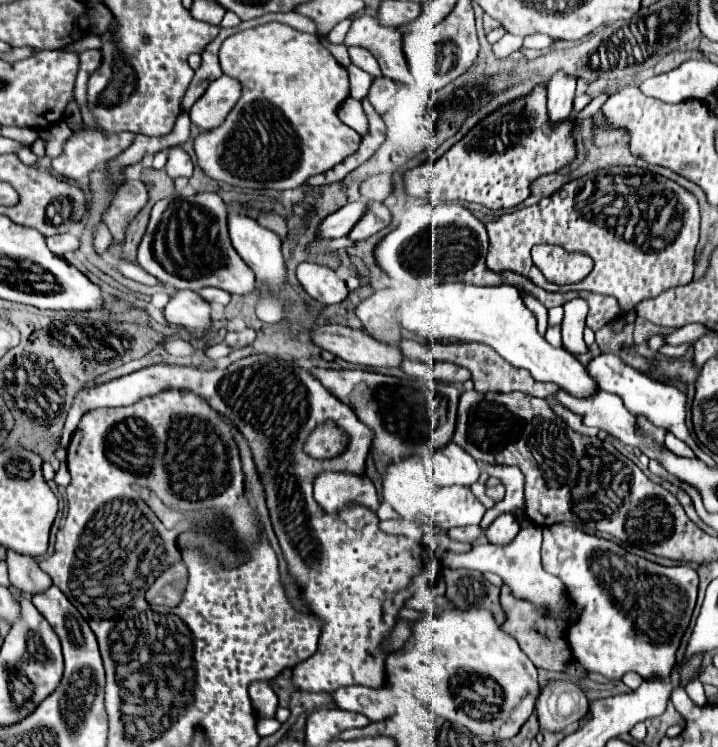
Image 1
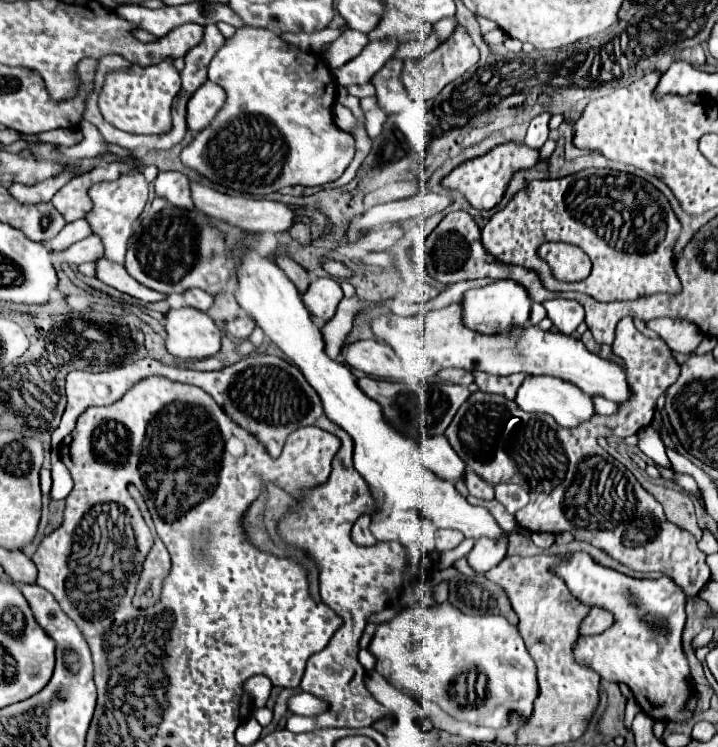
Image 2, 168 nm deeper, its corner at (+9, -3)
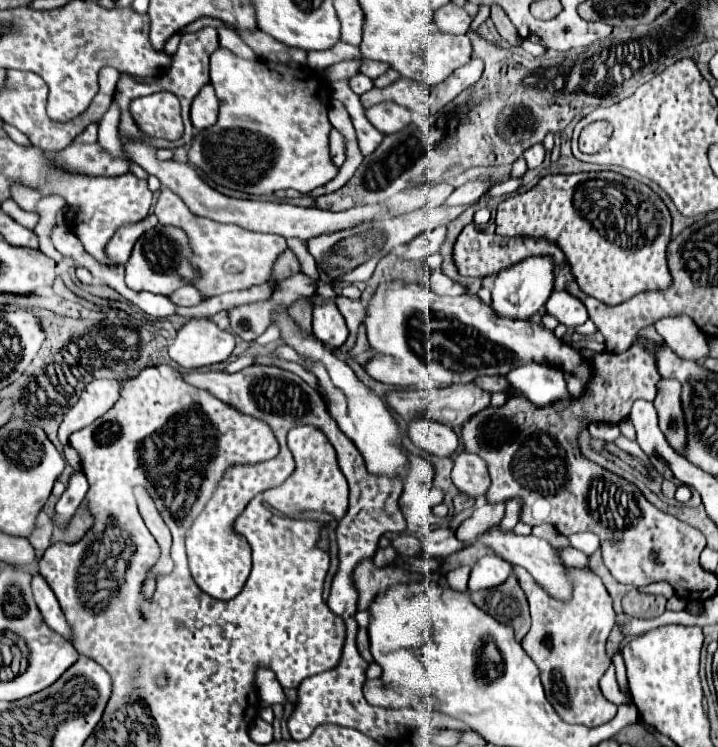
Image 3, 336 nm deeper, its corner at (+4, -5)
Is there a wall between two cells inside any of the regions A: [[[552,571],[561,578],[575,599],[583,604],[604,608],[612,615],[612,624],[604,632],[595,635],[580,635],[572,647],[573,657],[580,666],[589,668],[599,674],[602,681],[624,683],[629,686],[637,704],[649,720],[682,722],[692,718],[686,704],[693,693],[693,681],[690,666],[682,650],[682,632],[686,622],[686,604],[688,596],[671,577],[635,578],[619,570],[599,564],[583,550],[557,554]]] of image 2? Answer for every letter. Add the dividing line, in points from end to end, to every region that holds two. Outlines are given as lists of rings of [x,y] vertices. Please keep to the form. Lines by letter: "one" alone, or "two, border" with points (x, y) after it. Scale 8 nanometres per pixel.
A: one

